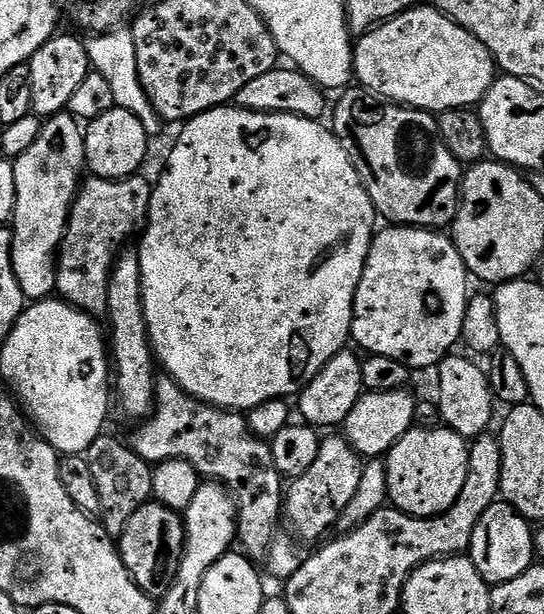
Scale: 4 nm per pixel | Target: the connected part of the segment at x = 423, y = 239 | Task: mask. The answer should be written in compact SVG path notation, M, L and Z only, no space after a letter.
M391 225L386 228L388 231L380 230L371 240L369 257L363 270L363 276L359 282L359 288L355 294L355 304L353 305L353 321L351 322L351 339L359 342L364 347L364 352L381 357L393 357L393 361L401 361L407 368L417 368L423 366L438 365L444 358L456 350L455 342L460 342L463 334L463 322L465 321L465 309L469 298L467 291L467 279L469 272L461 253L455 248L455 241L450 234L439 229L428 229L425 227L405 227L402 225Z

